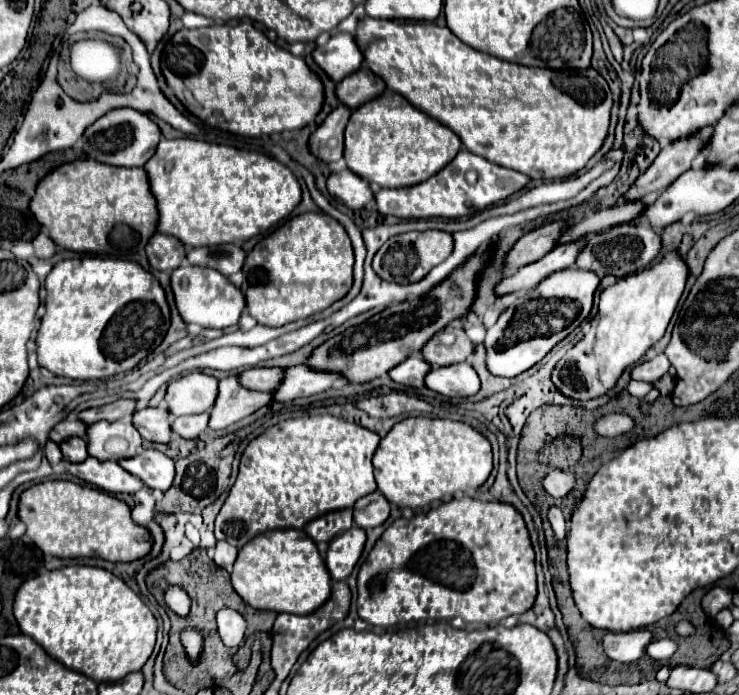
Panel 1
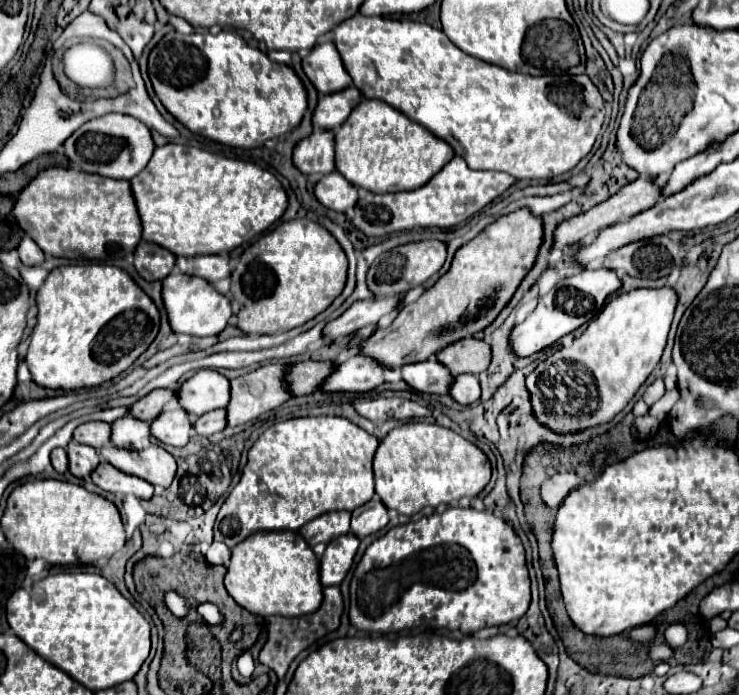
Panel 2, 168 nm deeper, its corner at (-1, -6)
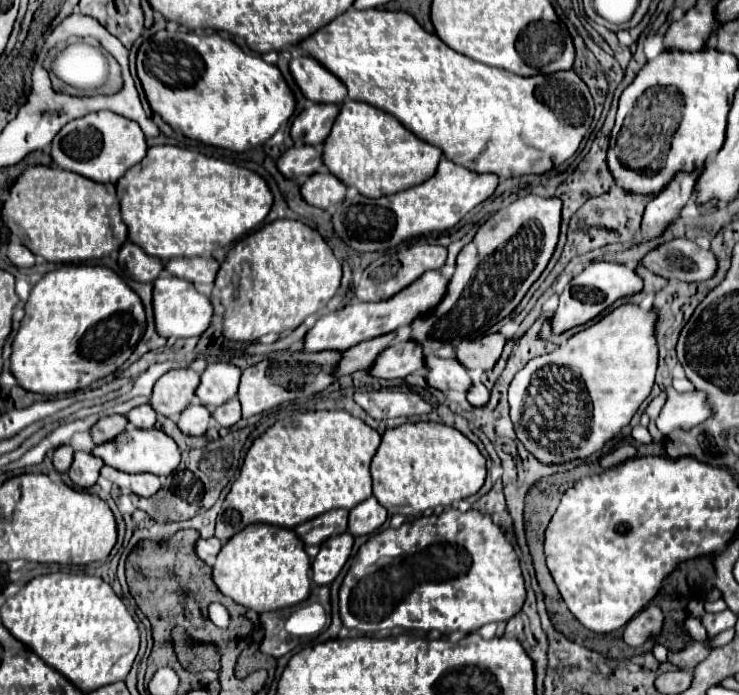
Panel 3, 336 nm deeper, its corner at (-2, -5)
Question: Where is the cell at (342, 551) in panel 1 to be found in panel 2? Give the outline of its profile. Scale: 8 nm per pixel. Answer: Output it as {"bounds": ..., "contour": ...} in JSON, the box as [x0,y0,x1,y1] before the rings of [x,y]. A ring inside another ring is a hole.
{"bounds":[319,534,359,586],"contour":[[[353,534],[337,536],[337,540],[331,540],[327,544],[327,550],[323,552],[319,560],[319,576],[323,586],[337,586],[347,576],[353,556],[359,548],[359,538]]]}

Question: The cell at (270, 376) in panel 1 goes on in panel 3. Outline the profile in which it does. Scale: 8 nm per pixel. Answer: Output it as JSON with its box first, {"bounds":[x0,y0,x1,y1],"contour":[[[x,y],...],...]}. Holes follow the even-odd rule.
{"bounds":[334,333,396,379],"contour":[[[388,333],[388,335],[382,335],[378,339],[368,339],[368,341],[362,341],[350,349],[346,349],[342,353],[342,363],[338,363],[338,375],[334,375],[336,379],[344,377],[344,375],[350,375],[354,371],[360,371],[360,369],[368,369],[372,367],[372,363],[376,361],[378,353],[396,337],[396,333]]]}

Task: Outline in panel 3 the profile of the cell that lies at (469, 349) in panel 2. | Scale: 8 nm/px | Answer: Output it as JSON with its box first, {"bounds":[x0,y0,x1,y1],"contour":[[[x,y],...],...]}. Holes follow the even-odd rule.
{"bounds":[456,333,504,382],"contour":[[[492,333],[478,341],[460,343],[456,347],[456,357],[466,367],[472,382],[474,382],[472,376],[474,369],[481,372],[490,371],[494,367],[494,363],[500,359],[502,347],[504,347],[504,335]]]}

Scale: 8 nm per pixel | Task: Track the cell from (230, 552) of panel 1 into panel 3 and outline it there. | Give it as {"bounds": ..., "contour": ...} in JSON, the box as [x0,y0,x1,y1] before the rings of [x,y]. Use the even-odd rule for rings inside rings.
{"bounds":[196,537,222,565],"contour":[[[216,537],[198,539],[198,543],[196,543],[196,553],[198,553],[198,557],[200,557],[204,563],[208,563],[208,565],[214,563],[214,559],[216,559],[216,555],[218,555],[220,549],[222,549],[222,543],[220,543],[220,539],[216,539]]]}

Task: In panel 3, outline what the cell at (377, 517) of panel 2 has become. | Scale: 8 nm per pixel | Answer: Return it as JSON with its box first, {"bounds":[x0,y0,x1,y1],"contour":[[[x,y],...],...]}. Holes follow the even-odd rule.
{"bounds":[348,497,388,535],"contour":[[[370,497],[370,499],[358,503],[350,511],[348,531],[352,535],[368,535],[368,533],[374,533],[376,529],[380,529],[386,519],[388,519],[388,511],[374,497]]]}

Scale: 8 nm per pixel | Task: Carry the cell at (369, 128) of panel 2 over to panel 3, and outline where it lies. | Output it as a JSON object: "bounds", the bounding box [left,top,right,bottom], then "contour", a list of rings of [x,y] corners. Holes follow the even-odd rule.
{"bounds":[322,99,442,197],"contour":[[[346,99],[330,135],[324,141],[322,157],[328,171],[344,185],[356,187],[366,197],[382,197],[430,179],[442,159],[442,151],[418,139],[386,111],[378,111],[378,107],[370,107],[362,101]]]}

